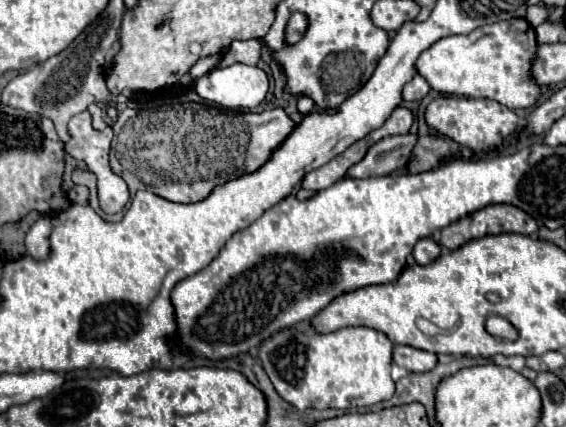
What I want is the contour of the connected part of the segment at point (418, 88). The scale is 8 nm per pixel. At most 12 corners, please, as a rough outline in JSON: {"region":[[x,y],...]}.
{"region":[[415,76],[403,88],[403,100],[423,100],[429,82]]}

